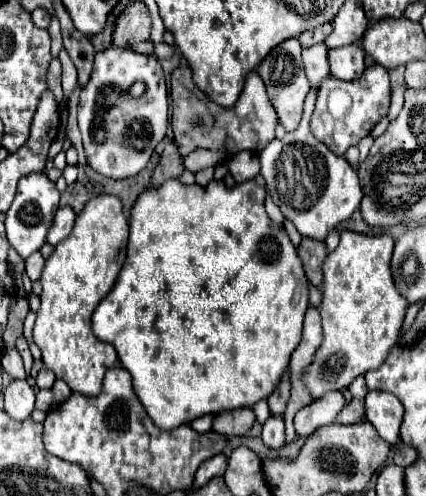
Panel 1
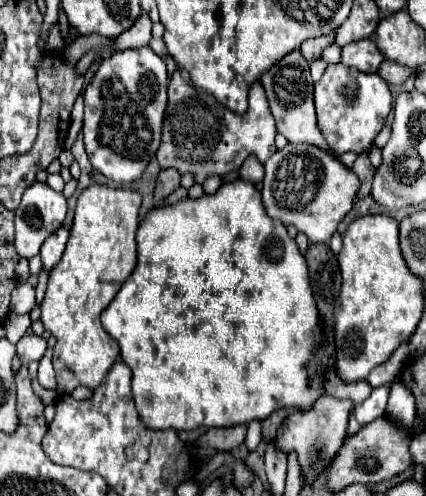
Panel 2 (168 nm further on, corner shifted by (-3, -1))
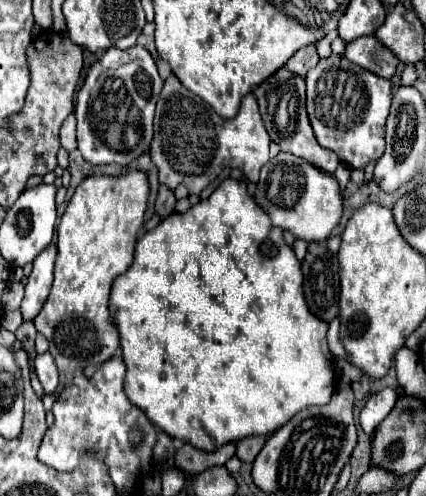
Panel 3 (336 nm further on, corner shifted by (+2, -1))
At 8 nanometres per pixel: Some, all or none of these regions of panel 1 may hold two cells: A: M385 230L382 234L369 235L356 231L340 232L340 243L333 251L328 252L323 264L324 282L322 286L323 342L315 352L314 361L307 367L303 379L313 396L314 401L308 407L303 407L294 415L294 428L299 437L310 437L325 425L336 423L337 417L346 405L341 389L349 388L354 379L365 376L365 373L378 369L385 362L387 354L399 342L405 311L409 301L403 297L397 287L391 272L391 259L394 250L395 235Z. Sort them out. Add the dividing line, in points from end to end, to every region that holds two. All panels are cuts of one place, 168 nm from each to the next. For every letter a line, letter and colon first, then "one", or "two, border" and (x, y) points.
A: two, border (340, 391), (330, 390), (314, 400)

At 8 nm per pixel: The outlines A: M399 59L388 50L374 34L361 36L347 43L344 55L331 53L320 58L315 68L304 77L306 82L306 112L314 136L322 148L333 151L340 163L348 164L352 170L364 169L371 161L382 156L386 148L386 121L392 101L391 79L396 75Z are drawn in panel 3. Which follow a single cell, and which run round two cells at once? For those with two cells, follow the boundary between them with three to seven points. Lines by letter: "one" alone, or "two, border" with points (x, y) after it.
A: two, border (344, 55), (352, 62), (389, 81)

